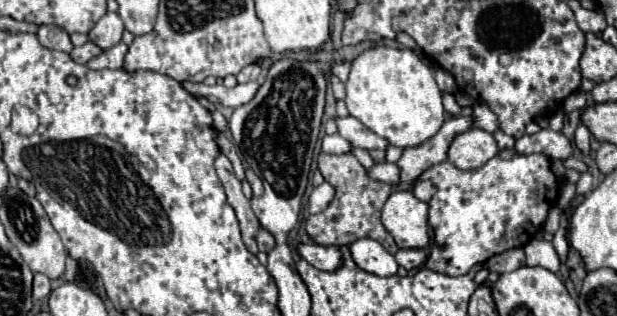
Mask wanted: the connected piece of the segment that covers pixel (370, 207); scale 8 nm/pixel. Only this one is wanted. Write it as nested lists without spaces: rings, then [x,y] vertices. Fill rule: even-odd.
[[[320,153],[318,155],[318,169],[320,169],[324,181],[328,181],[336,189],[336,195],[322,213],[308,217],[308,221],[306,221],[308,235],[318,245],[338,245],[338,247],[350,245],[362,237],[370,237],[370,239],[376,239],[378,243],[382,243],[382,247],[394,255],[398,251],[398,247],[396,247],[392,235],[384,229],[384,225],[380,221],[382,205],[390,197],[392,187],[388,187],[388,183],[372,179],[368,175],[368,169],[364,169],[352,153],[348,153],[348,155]]]

